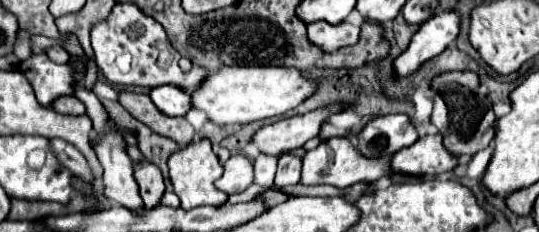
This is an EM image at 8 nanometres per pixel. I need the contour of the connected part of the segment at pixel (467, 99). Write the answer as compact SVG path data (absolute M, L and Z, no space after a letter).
M446 72L432 82L432 90L436 92L434 96L434 112L432 112L432 124L442 132L444 136L444 148L454 154L454 156L474 156L476 152L488 148L492 136L494 136L494 112L490 102L486 100L484 94L478 94L478 76L474 72Z

